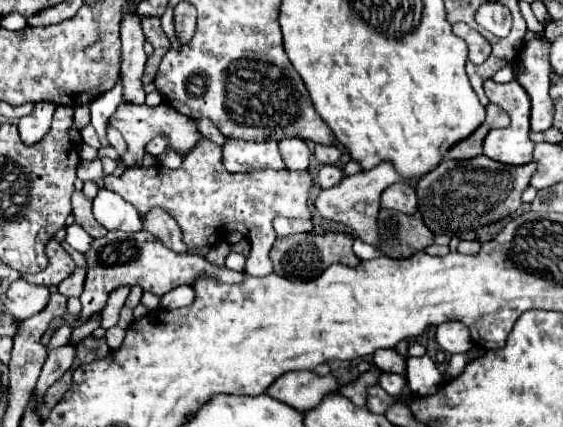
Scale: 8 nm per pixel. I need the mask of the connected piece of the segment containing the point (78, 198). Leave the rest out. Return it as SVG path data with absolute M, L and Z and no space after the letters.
M75 190L71 202L73 202L75 224L79 224L89 236L93 236L93 238L103 238L103 236L107 234L107 230L95 222L93 212L91 212L91 200L89 200L81 190Z

